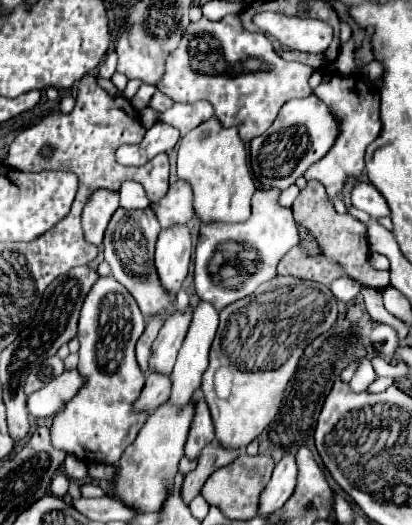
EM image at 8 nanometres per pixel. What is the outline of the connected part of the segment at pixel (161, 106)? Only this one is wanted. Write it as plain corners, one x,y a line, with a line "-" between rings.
156,92
154,96
152,96
152,100
150,100
150,106
154,108
154,110
158,110
160,114
162,112
168,110
174,104
173,100
170,100
166,94
162,94
162,92

